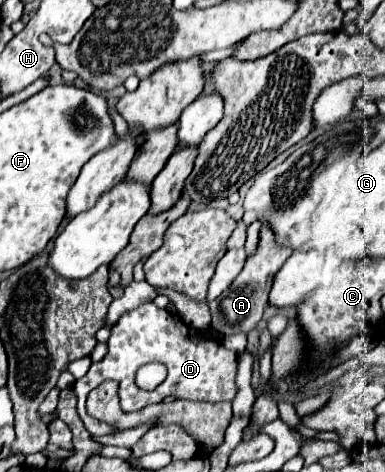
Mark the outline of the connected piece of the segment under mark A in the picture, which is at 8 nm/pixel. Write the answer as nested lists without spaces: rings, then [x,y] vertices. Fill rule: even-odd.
[[[262,221],[258,247],[252,255],[246,257],[242,273],[234,279],[234,283],[220,297],[216,297],[212,303],[208,303],[208,307],[212,311],[212,329],[220,331],[222,335],[248,333],[250,329],[254,329],[258,325],[258,321],[262,319],[264,309],[268,307],[268,293],[270,293],[270,287],[274,281],[274,275],[284,265],[284,261],[292,255],[292,251],[294,249],[290,249],[290,247],[278,245],[274,239],[272,227],[266,221]]]

